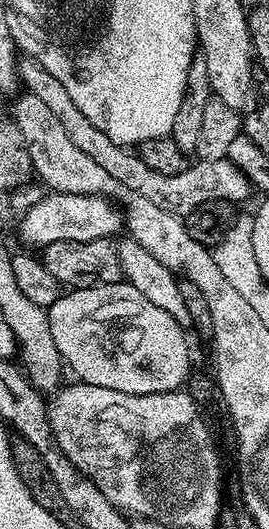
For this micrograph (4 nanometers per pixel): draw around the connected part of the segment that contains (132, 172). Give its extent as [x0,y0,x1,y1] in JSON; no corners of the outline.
[19,58,253,217]

